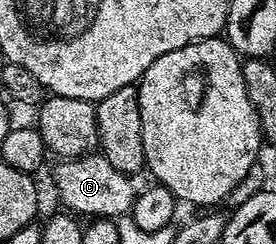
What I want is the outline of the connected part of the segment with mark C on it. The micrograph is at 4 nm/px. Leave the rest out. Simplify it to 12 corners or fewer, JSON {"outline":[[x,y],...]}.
{"outline":[[101,154],[60,159],[64,209],[87,218],[130,213],[132,177]]}

